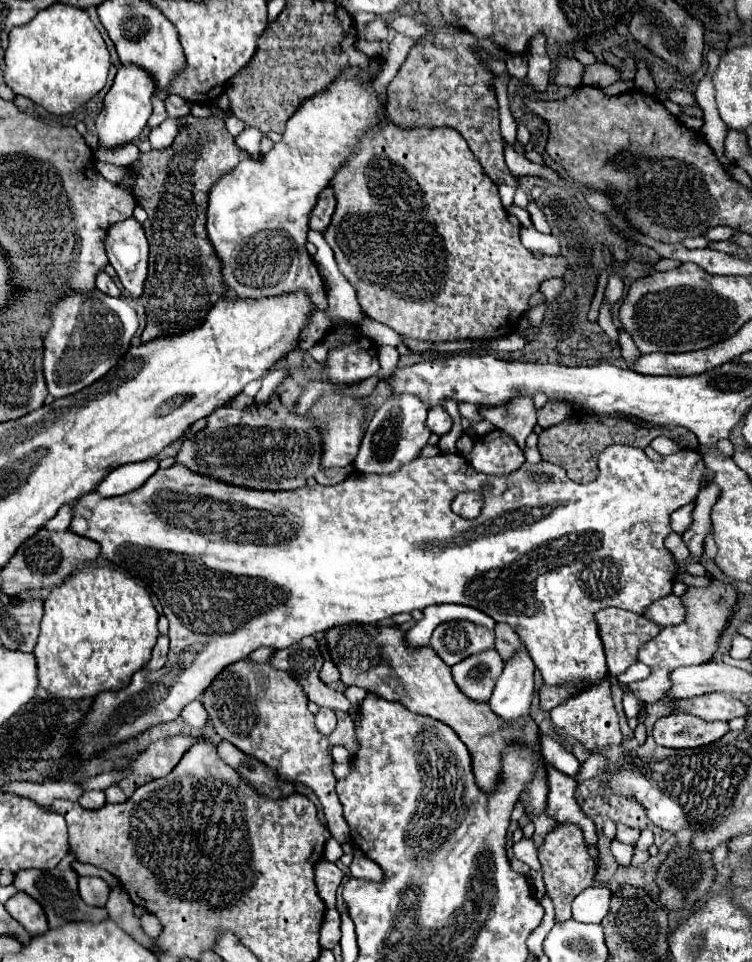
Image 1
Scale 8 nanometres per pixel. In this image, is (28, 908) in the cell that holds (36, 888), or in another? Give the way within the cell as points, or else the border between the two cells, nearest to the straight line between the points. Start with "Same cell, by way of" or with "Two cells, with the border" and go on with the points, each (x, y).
Two cells, with the border (18, 891), (28, 894), (43, 907), (48, 920), (48, 929)

